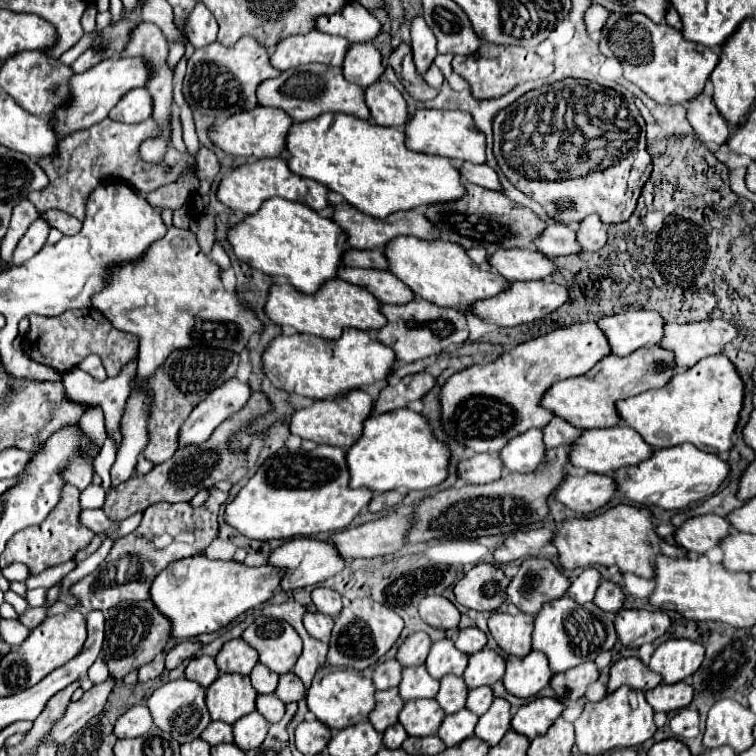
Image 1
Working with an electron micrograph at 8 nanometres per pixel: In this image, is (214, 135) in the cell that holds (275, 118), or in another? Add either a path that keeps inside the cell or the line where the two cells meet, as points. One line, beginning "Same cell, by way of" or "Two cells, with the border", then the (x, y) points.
Same cell, by way of (260, 127)

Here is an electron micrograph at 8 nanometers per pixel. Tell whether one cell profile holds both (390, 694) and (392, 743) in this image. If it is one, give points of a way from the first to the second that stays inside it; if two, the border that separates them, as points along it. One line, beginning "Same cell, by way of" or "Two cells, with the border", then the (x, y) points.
Two cells, with the border (384, 732), (389, 727), (392, 727), (393, 725), (395, 725), (395, 723), (399, 722)

